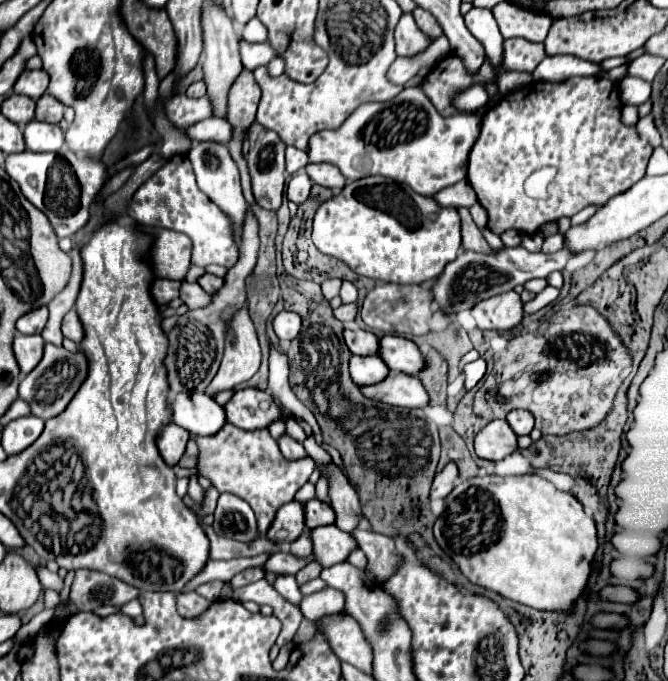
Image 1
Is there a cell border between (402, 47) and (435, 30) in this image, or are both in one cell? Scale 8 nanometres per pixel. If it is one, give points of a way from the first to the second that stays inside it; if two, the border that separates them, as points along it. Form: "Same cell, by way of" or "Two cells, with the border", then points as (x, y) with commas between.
Two cells, with the border (412, 13), (415, 22), (417, 23), (417, 26), (419, 26), (419, 28), (432, 39)

